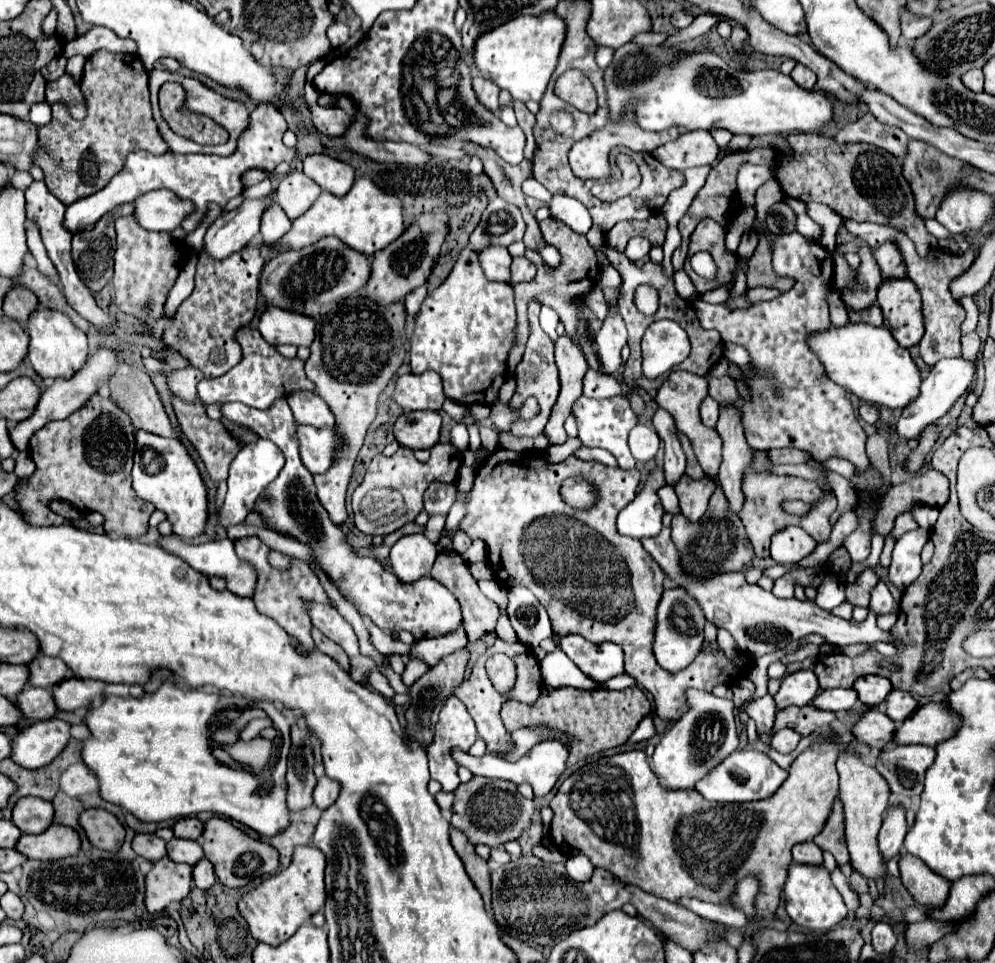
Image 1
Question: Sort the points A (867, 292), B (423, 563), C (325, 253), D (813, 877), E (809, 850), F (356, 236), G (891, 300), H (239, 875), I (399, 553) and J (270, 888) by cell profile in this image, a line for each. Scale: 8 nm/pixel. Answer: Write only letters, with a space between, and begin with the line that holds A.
A
B I
C
D
E
F
G
H
J

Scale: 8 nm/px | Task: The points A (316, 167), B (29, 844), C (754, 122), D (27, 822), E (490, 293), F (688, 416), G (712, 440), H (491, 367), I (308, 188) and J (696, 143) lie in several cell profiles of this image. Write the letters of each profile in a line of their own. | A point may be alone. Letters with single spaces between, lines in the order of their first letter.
A
B
C
D
E H
F G
I
J

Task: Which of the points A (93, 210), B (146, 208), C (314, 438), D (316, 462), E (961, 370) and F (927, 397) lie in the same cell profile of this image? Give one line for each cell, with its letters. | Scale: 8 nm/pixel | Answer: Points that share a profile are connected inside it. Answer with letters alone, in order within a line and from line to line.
A
B
C D
E F

